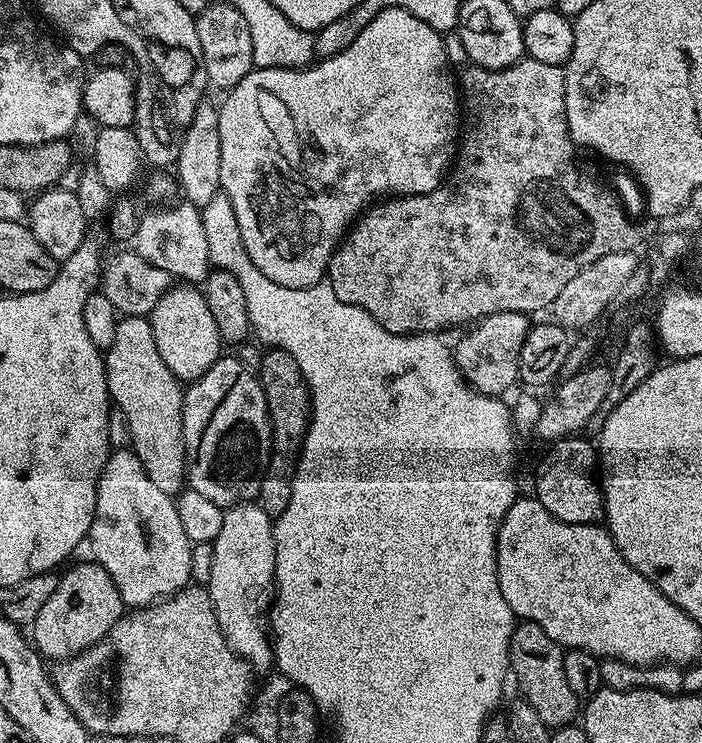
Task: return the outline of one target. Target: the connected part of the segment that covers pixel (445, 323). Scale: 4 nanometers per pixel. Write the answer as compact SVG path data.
M525 58L505 68L468 66L461 72L464 73L461 76L459 73L458 88L462 93L462 108L466 115L462 120L462 139L459 141L450 175L433 192L421 196L397 196L373 203L348 229L328 264L326 283L334 290L334 294L338 294L342 302L366 310L366 314L373 316L383 328L399 336L440 334L443 333L443 328L448 328L451 324L467 325L469 322L480 320L481 317L498 314L499 311L520 311L527 314L540 312L543 308L545 311L558 298L558 293L566 287L566 282L570 282L574 274L586 270L590 262L598 262L598 258L606 258L606 254L636 252L639 244L652 232L648 224L635 224L624 213L619 198L576 165L577 149L566 122L563 67Z

